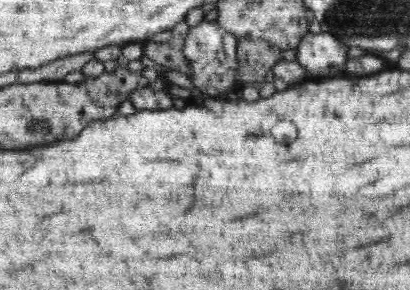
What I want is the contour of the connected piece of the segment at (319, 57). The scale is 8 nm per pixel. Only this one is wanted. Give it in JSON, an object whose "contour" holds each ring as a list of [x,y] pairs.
{"contour":[[[321,32],[319,34],[307,33],[300,39],[296,49],[296,61],[310,74],[312,79],[331,78],[344,75],[349,47],[342,44],[334,36]]]}

